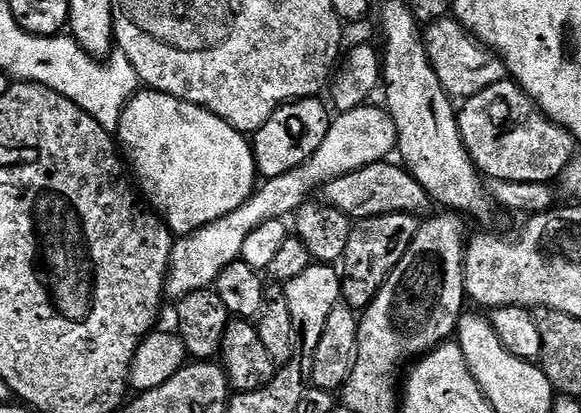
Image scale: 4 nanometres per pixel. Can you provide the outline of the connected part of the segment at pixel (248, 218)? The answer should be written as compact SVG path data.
M365 104L352 111L337 113L326 132L326 140L322 140L314 156L310 156L301 166L282 176L267 179L248 202L242 204L242 208L230 212L230 216L222 216L222 220L214 220L214 224L203 226L201 230L181 237L172 247L172 259L168 265L167 297L179 300L188 293L209 289L217 276L231 262L240 258L242 246L250 232L254 232L267 221L284 220L295 215L309 199L311 194L308 193L311 190L319 191L330 180L346 176L375 162L385 161L391 155L388 153L397 149L396 126L387 109L372 105Z

